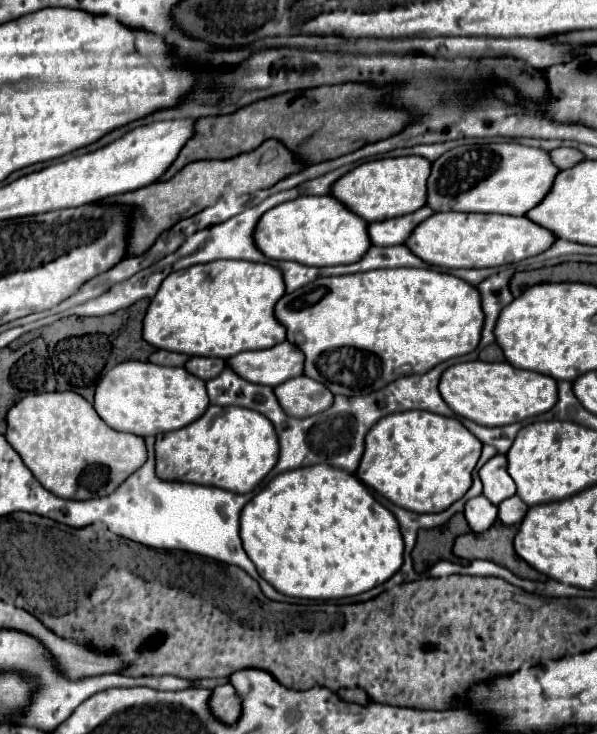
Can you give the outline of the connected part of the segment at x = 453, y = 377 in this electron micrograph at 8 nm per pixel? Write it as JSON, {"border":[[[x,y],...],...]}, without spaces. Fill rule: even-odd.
{"border":[[[466,361],[448,367],[440,379],[440,395],[448,407],[470,421],[522,421],[550,411],[556,403],[556,381],[536,371],[522,371],[510,363]]]}

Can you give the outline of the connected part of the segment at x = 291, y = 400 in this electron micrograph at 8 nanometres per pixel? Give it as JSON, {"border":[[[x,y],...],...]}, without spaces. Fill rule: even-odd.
{"border":[[[306,375],[288,379],[282,385],[274,387],[274,395],[284,413],[290,417],[308,417],[322,413],[334,401],[334,395],[324,389],[324,385],[308,379]]]}

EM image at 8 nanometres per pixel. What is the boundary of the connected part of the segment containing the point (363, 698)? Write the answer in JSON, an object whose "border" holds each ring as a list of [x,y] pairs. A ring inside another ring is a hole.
{"border":[[[340,689],[338,695],[344,701],[354,701],[354,703],[368,703],[368,695],[364,689]]]}

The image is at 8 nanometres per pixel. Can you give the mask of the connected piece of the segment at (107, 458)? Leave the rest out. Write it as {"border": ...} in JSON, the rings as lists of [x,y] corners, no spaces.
{"border":[[[54,391],[54,393],[38,393],[38,395],[26,395],[20,399],[10,411],[8,411],[8,429],[6,429],[6,441],[16,449],[16,453],[22,457],[24,465],[32,471],[32,475],[38,479],[44,489],[50,493],[62,497],[62,499],[96,499],[110,495],[128,475],[132,475],[140,465],[146,461],[146,447],[144,439],[132,433],[120,433],[104,425],[104,421],[98,417],[94,407],[78,393],[74,391]]]}

